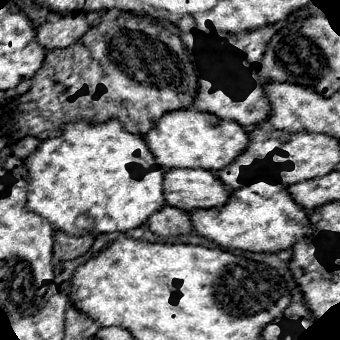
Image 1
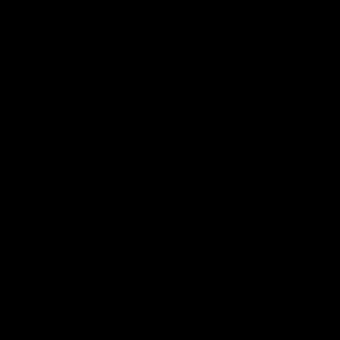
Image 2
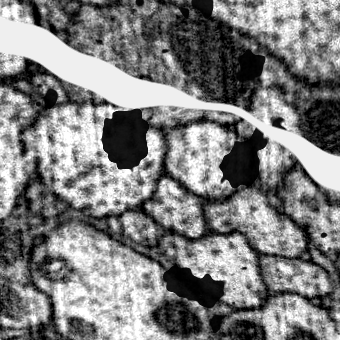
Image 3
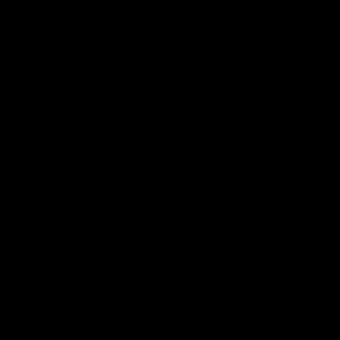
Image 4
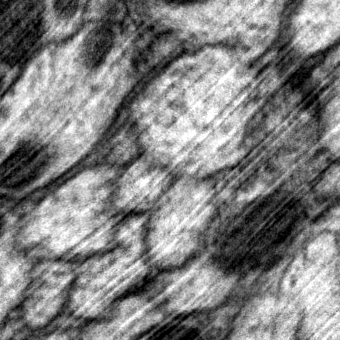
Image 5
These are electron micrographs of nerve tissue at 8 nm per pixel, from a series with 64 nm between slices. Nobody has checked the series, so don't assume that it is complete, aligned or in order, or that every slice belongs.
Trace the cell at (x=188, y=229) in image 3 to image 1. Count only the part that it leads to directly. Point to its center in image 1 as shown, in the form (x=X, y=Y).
(x=189, y=187)

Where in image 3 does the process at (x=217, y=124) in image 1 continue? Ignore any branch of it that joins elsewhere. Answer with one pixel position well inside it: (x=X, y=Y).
(x=215, y=160)

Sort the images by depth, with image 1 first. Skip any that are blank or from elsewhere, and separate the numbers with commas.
1, 5, 3

